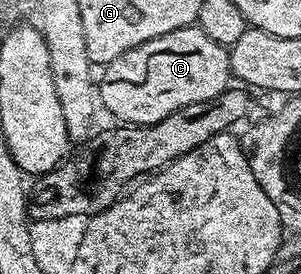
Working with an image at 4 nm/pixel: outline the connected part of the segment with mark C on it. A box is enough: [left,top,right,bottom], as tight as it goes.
[99,27,231,125]

